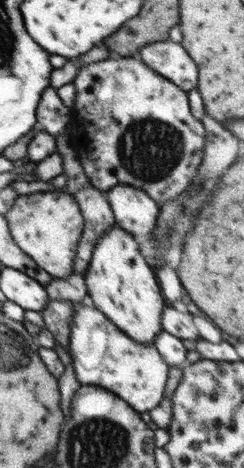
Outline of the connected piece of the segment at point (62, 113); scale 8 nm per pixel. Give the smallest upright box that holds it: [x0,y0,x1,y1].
[34,85,72,137]

